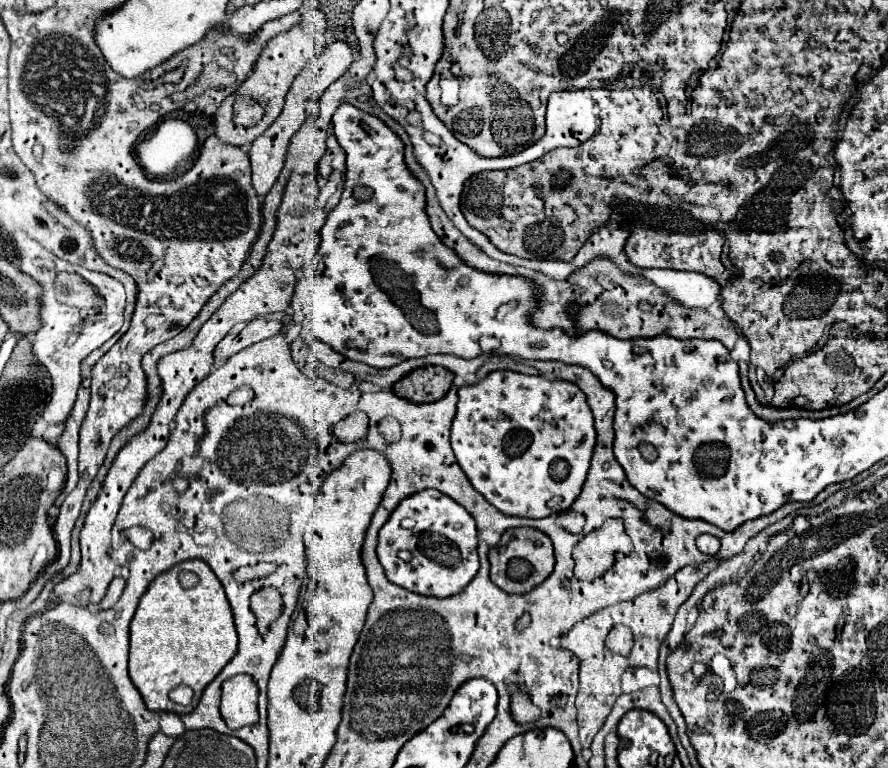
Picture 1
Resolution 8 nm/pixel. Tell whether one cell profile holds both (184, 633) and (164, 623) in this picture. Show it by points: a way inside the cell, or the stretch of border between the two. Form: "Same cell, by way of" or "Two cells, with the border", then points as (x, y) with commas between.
Same cell, by way of (175, 629)

